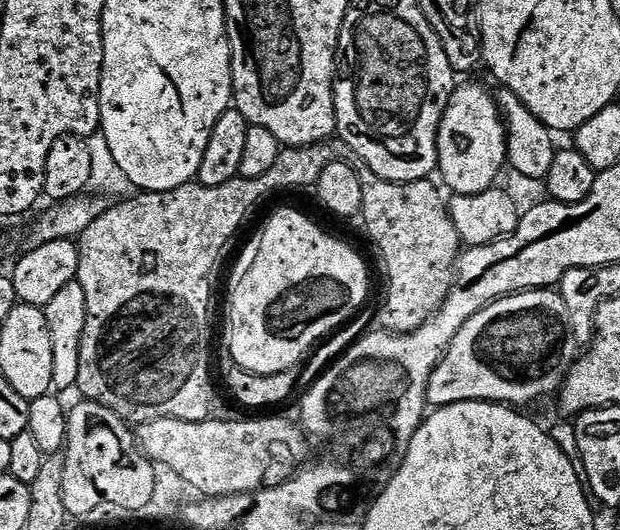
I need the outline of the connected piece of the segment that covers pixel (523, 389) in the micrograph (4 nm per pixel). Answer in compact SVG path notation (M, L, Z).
M554 289L519 291L517 295L505 295L489 303L480 313L473 315L458 332L450 347L436 365L428 381L426 402L437 409L456 405L464 401L500 403L526 409L529 403L557 396L562 380L573 367L580 348L574 340L574 330L568 317L568 305L564 305L561 294Z

